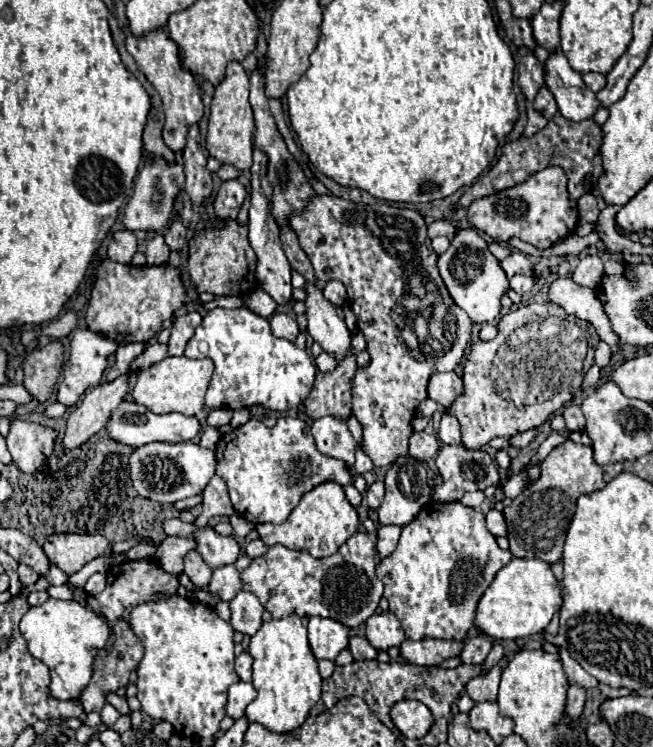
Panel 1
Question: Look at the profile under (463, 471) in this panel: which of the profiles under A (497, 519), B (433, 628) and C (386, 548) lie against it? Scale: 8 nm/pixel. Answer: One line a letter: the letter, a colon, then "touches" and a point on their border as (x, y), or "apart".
A: apart
B: touches (445, 502)
C: apart

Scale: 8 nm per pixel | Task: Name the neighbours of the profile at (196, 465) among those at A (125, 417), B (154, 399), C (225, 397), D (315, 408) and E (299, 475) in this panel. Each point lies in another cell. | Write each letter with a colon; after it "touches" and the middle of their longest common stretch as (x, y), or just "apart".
A: touches (162, 442)
B: apart
C: apart
D: apart
E: touches (216, 462)

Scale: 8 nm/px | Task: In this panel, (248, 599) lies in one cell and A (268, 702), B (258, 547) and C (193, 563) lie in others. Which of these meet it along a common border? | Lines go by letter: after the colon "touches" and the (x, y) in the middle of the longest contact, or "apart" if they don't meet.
A: touches (257, 629)
B: apart
C: apart

